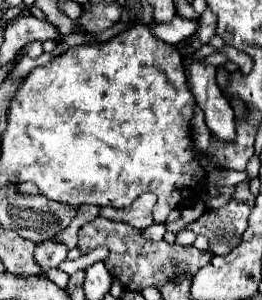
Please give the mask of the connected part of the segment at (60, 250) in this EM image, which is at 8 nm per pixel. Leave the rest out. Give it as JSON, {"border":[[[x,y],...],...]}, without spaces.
{"border":[[[48,239],[46,243],[38,243],[34,249],[34,259],[38,261],[38,265],[42,267],[42,271],[50,269],[50,267],[58,267],[58,263],[62,263],[66,259],[68,247],[56,239]]]}

